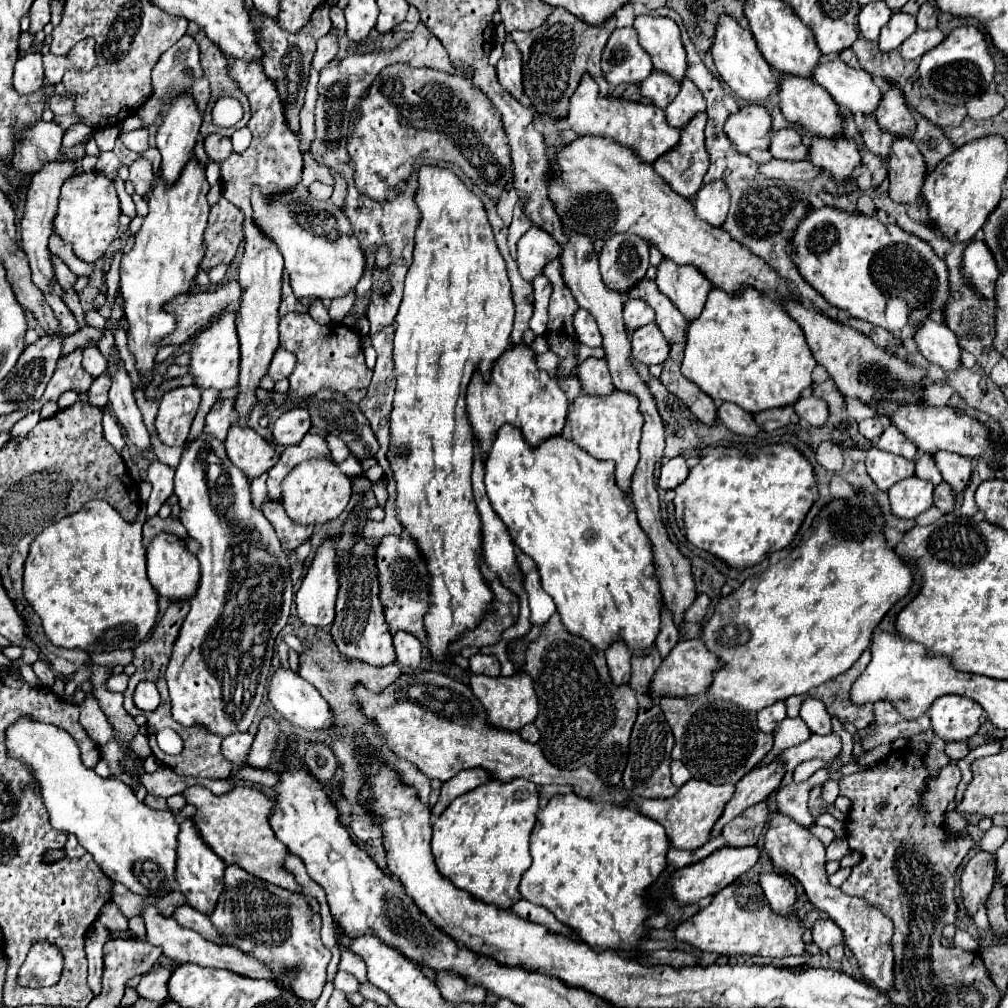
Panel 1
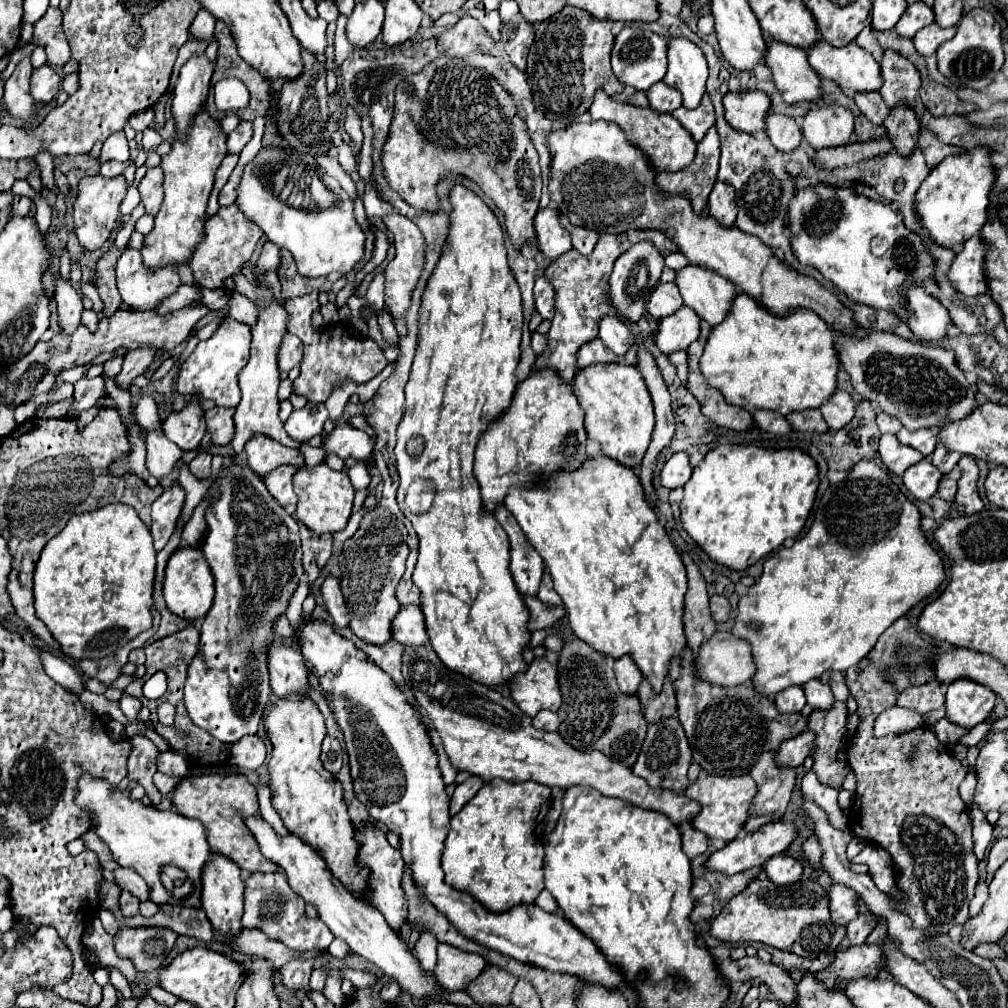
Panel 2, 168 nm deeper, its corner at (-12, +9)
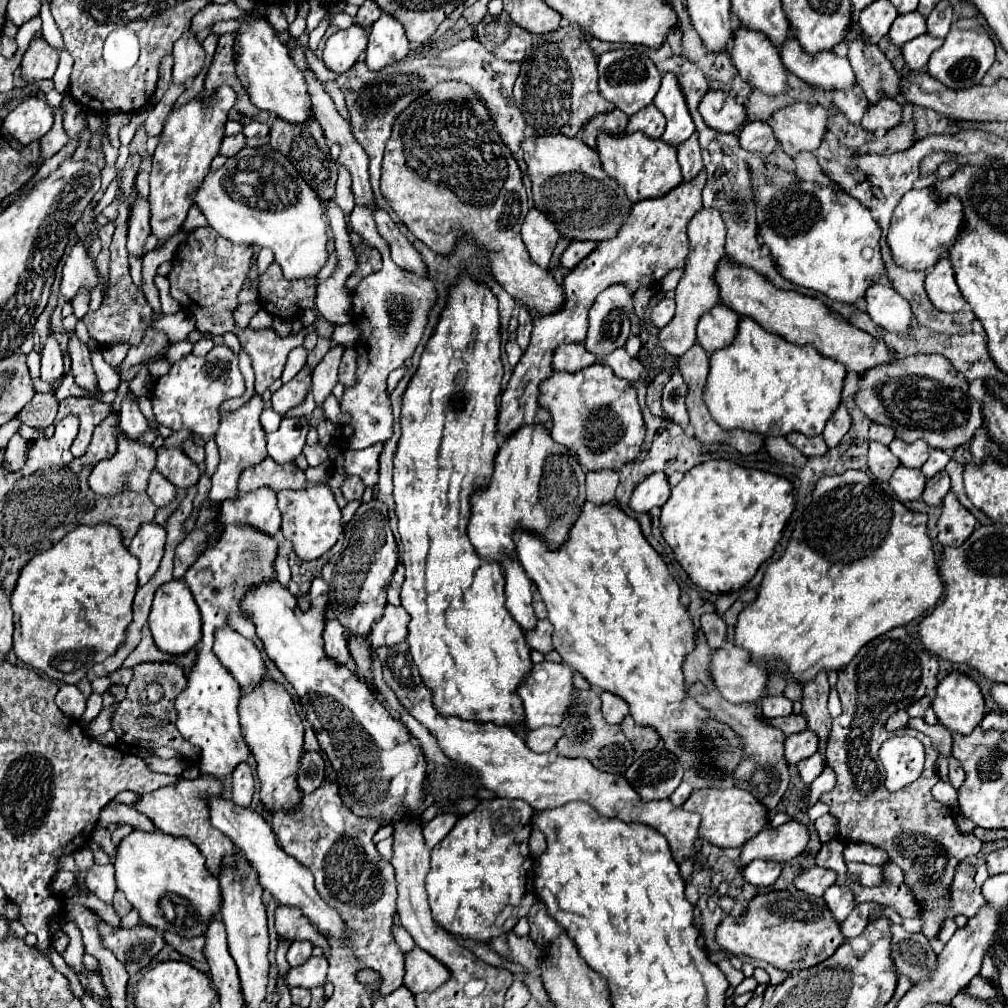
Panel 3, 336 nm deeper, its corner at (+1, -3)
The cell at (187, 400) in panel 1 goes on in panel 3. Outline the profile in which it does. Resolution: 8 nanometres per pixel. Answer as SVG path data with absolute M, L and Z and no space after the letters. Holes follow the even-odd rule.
M158 448L156 452L158 452L156 468L168 482L172 482L176 488L190 488L198 484L200 470L190 458L186 458L186 454L182 454L182 450Z

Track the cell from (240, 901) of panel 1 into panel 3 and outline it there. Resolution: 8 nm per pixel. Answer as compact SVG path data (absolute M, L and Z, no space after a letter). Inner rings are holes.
M308 940L294 942L294 944L288 948L288 954L286 954L286 958L288 958L288 962L290 962L292 968L304 964L310 956L312 956L312 942L308 942Z

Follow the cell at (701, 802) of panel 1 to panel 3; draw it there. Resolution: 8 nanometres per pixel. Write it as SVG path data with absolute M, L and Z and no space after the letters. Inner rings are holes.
M704 788L692 792L692 796L684 802L684 810L698 812L702 816L700 836L712 842L720 848L740 848L744 846L752 836L762 832L770 822L770 812L754 798L750 792L742 788Z

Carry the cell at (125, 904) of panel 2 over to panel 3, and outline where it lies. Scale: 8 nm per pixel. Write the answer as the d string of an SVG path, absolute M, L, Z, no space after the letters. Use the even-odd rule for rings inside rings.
M116 890L114 900L112 900L112 906L114 906L114 910L116 910L116 914L118 914L118 916L126 916L126 914L132 910L130 902L126 900L126 896L124 896L120 890Z

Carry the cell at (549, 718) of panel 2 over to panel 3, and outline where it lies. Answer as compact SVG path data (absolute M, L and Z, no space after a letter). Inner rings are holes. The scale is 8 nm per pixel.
M544 726L538 730L528 730L526 732L526 744L534 752L548 752L556 746L558 738L562 738L562 728L552 728Z

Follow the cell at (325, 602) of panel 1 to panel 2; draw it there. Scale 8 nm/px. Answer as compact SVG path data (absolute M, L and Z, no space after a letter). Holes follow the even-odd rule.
M337 576L325 578L325 582L321 584L321 598L323 598L325 608L331 614L333 622L337 626L347 626L349 616L347 616L347 610L345 610L345 600L343 600L343 592L341 592Z

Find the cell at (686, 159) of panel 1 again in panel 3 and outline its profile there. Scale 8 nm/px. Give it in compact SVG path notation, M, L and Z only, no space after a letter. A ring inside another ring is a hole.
M700 172L692 182L682 182L680 186L676 186L672 192L668 192L662 198L650 198L650 200L640 200L632 206L630 216L626 218L626 222L618 228L618 234L614 236L614 240L604 240L598 242L596 250L590 254L590 258L586 258L586 262L580 262L574 270L570 270L564 276L562 288L566 294L566 304L550 316L534 316L534 330L532 330L532 340L526 348L526 352L522 354L520 362L516 364L512 378L508 382L506 392L502 394L502 402L498 408L498 434L502 434L504 438L514 434L516 430L520 430L522 426L528 424L546 424L550 420L550 412L538 406L538 386L542 380L552 376L552 352L556 346L560 344L568 344L568 342L584 342L586 338L586 330L588 330L588 310L594 304L596 296L606 290L608 286L614 284L624 284L630 294L634 294L638 288L642 286L656 286L670 270L674 268L684 268L684 260L688 254L688 236L686 236L686 226L688 222L694 218L694 214L698 214L698 210L702 208L702 188L706 184L706 174Z

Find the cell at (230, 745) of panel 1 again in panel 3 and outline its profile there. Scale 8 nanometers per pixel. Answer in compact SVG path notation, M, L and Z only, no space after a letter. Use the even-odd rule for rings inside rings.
M240 764L232 772L232 800L238 806L250 806L254 796L254 778L248 764Z

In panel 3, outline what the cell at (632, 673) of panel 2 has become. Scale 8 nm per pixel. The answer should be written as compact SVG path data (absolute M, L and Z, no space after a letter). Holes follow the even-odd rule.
M602 692L600 700L602 700L602 714L604 714L606 722L620 724L628 716L628 704L622 698L618 698L610 692Z

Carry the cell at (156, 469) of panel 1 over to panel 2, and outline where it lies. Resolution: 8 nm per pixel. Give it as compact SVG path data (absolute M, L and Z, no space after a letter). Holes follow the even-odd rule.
M179 484L165 488L163 494L153 502L151 534L155 540L155 550L161 550L169 542L175 530L175 520L183 508L183 502L185 502L185 490Z

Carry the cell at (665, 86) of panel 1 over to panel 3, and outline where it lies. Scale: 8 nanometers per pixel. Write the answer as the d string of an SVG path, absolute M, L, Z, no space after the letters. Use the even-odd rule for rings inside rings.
M646 106L644 110L640 110L638 114L634 114L628 124L626 124L626 134L634 134L634 132L644 132L650 138L660 138L664 132L664 116L656 106Z

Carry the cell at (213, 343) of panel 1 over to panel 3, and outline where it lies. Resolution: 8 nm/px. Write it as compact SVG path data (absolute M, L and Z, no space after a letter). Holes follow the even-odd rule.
M220 344L220 346L214 346L204 358L188 354L182 360L178 360L176 364L172 364L168 374L164 374L162 378L158 378L154 382L150 400L152 400L152 410L154 410L158 424L170 426L172 430L192 430L192 432L198 432L204 440L210 440L216 434L218 422L220 422L218 406L224 400L236 398L236 396L242 396L242 394L244 394L244 376L238 368L238 358L226 344Z

